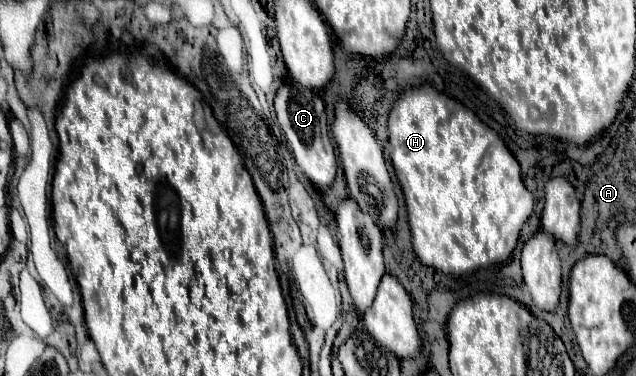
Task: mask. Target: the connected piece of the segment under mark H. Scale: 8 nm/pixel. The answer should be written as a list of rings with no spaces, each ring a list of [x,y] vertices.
[[[421,85],[417,89],[407,89],[403,91],[391,113],[389,113],[389,143],[391,143],[391,161],[393,161],[393,167],[395,167],[395,173],[397,173],[397,179],[401,183],[401,189],[403,189],[403,195],[405,195],[405,203],[407,203],[407,213],[409,213],[409,225],[413,225],[413,249],[417,253],[417,257],[421,259],[423,265],[427,267],[433,267],[435,271],[441,271],[445,275],[463,275],[467,271],[477,271],[477,269],[485,269],[489,265],[497,265],[497,263],[505,263],[515,245],[517,245],[517,239],[519,239],[519,233],[525,225],[525,221],[529,219],[529,215],[533,213],[533,197],[531,193],[525,189],[523,185],[523,179],[521,179],[521,169],[519,169],[519,163],[517,159],[511,155],[511,151],[505,147],[505,143],[501,141],[501,137],[489,129],[485,123],[481,123],[469,109],[465,109],[463,105],[459,105],[455,99],[435,91],[431,85]]]

